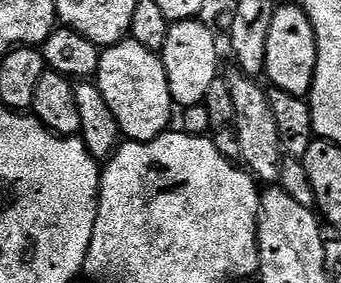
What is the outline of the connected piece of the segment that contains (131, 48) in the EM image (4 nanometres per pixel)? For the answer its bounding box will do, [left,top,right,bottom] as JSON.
[94,37,174,143]

